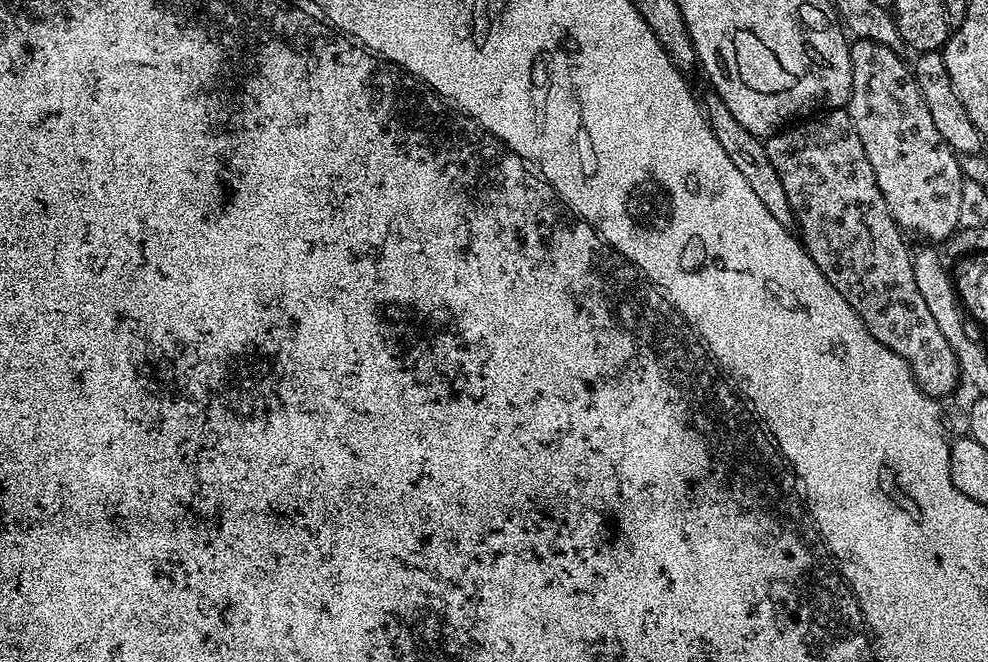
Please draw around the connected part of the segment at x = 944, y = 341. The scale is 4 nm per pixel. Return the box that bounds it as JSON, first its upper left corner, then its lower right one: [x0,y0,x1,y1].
[764,108,962,398]

